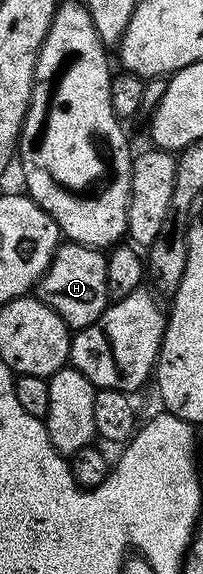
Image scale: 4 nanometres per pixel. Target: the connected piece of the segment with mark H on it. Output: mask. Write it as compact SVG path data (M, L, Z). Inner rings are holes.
M61 243L56 256L44 271L44 277L36 285L34 292L42 302L46 302L65 321L69 329L79 330L90 327L110 303L110 260L103 251L86 248L83 244Z

